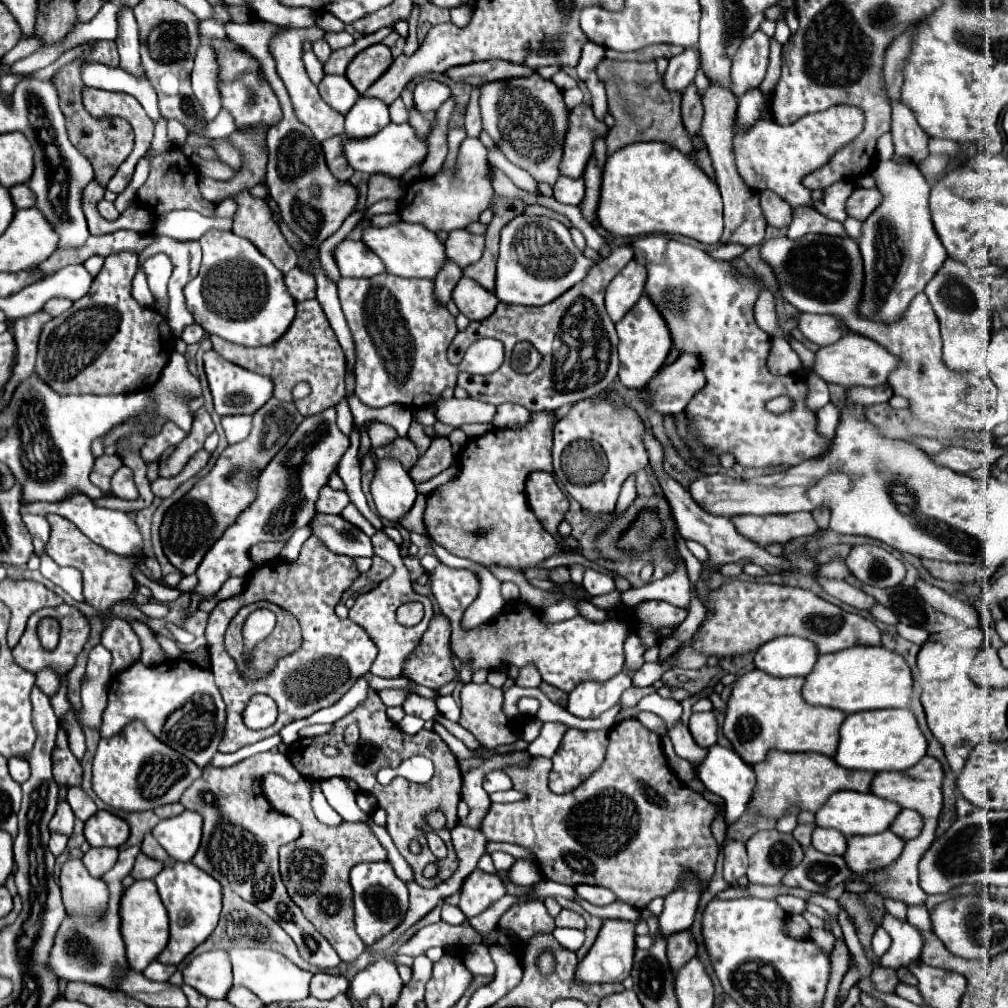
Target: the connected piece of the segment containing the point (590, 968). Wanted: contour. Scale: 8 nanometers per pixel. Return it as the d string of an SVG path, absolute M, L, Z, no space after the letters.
M606 919L602 929L600 929L600 935L596 937L596 943L590 947L586 957L578 963L576 973L574 973L574 981L578 985L622 983L630 975L632 957L634 957L634 923Z

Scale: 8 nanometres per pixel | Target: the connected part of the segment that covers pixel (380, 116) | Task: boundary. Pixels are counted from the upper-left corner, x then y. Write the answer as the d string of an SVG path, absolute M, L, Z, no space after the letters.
M360 97L346 115L346 133L352 137L368 137L390 123L388 105L378 97Z

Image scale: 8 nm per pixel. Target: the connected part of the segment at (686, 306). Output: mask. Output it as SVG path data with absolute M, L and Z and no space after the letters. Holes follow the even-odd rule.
M666 235L638 237L632 245L636 251L634 259L648 269L646 295L664 317L672 335L672 345L682 353L694 353L700 359L700 369L706 377L706 385L690 399L686 407L688 431L706 447L710 455L720 457L724 453L732 453L742 467L794 467L804 459L820 455L828 447L828 439L816 431L818 417L806 405L808 383L798 375L774 375L766 365L772 337L756 325L752 315L752 307L758 301L760 291L766 287L764 281L758 275L740 275L730 261L712 259L706 251L668 239ZM778 395L792 397L794 409L782 415L770 413L766 403Z

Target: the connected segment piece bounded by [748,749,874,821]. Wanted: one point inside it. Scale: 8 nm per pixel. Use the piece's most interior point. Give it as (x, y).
(805, 780)

